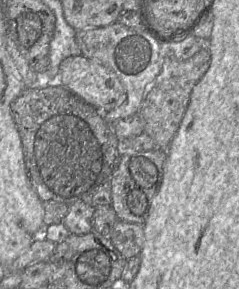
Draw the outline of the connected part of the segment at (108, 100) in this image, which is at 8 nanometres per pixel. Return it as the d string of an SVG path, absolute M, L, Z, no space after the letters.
M81 54L61 62L59 81L102 113L114 109L124 100L124 86L117 74Z

